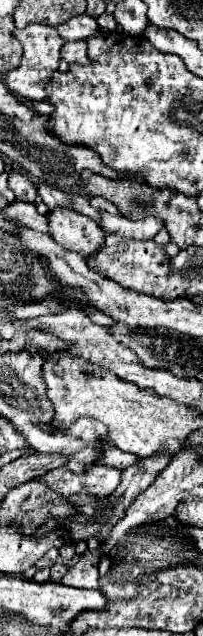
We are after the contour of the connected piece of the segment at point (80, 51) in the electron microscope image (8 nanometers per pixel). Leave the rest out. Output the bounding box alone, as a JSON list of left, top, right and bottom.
[62,41,88,65]

